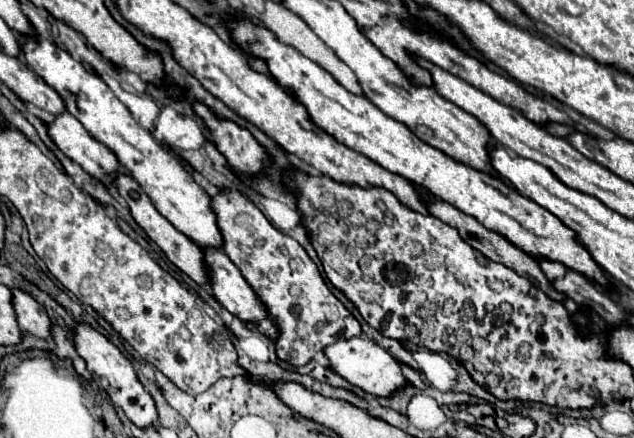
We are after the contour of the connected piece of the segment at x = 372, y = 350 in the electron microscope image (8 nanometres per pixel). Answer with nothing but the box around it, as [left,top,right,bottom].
[324,335,406,397]

